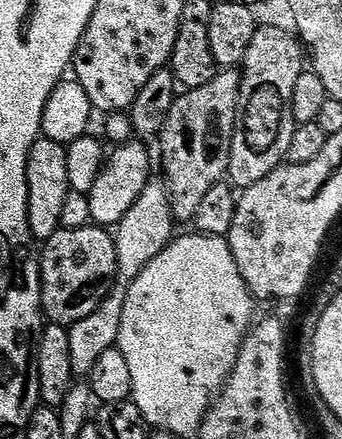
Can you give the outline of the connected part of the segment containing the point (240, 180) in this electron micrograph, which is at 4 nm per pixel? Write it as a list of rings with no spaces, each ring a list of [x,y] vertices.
[[[262,24],[255,31],[255,39],[251,39],[239,69],[241,90],[227,177],[241,191],[281,168],[293,145],[293,132],[299,129],[293,114],[293,96],[295,87],[301,84],[302,73],[306,72],[307,56],[300,40],[290,30],[289,33],[277,25]]]

